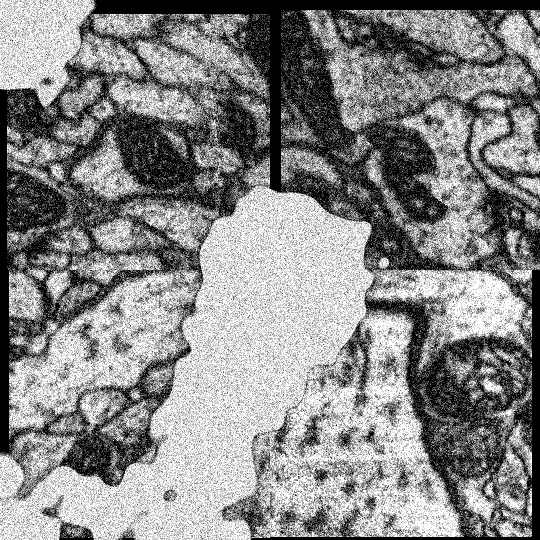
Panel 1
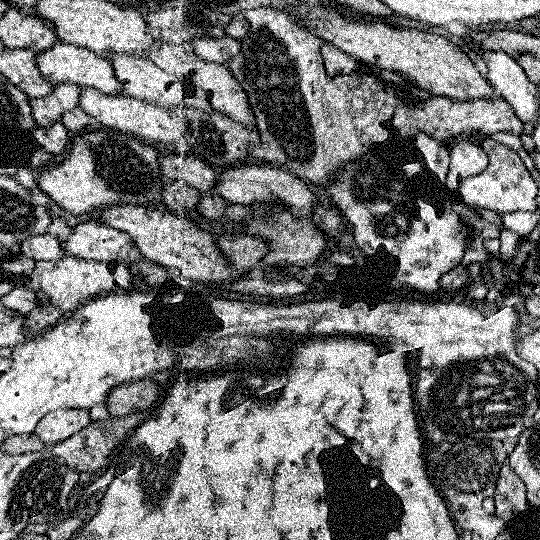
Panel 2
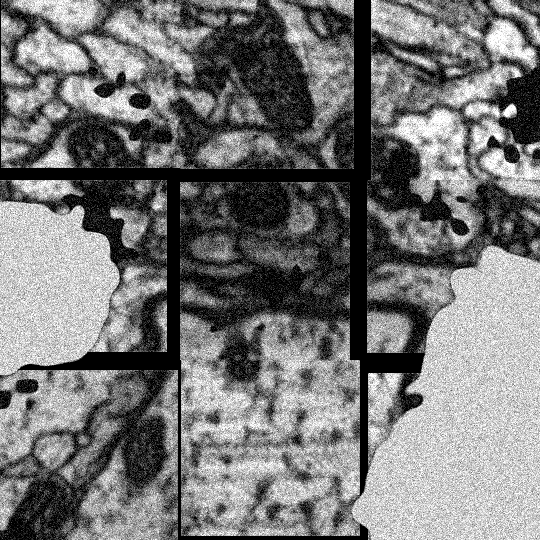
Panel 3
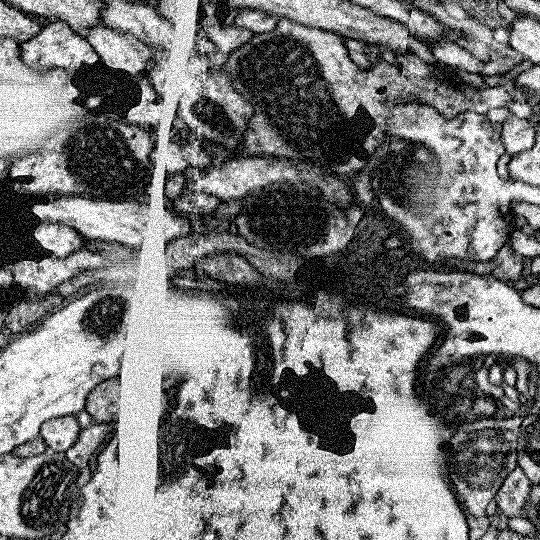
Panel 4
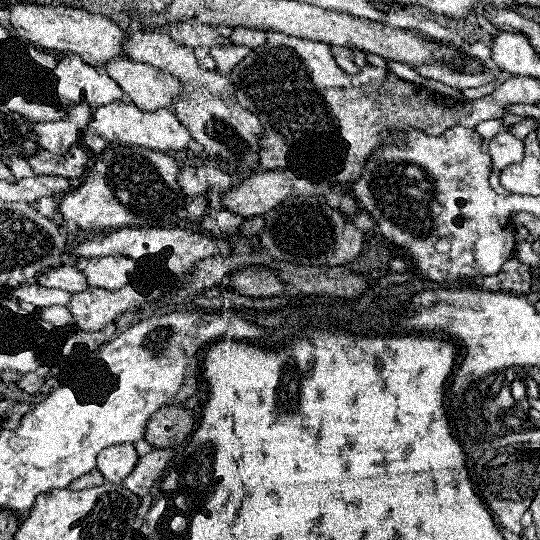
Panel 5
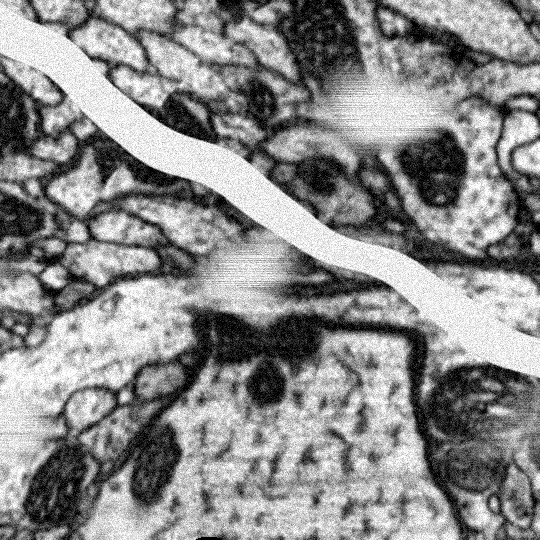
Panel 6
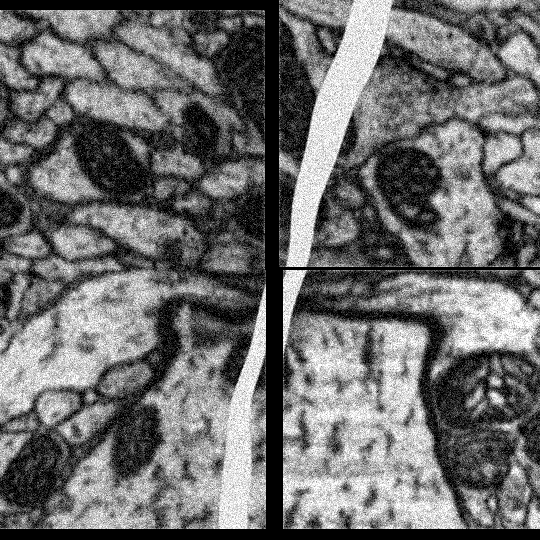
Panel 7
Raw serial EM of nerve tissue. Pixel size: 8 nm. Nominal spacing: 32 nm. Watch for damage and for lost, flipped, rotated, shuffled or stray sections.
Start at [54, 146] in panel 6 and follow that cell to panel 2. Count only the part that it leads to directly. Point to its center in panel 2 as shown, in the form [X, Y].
[55, 140]

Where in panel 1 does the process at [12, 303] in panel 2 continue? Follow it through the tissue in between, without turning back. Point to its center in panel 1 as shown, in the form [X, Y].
[58, 283]

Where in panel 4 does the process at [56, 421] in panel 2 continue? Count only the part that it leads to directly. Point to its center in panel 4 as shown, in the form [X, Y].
[60, 434]

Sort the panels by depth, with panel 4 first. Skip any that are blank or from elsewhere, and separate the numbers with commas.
4, 5, 3, 7, 1, 6, 2

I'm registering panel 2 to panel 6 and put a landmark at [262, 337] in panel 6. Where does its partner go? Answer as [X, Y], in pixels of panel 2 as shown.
[232, 350]

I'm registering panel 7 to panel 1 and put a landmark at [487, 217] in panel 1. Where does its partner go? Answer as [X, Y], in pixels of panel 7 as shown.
[498, 241]

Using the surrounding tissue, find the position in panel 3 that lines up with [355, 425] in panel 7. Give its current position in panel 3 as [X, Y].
[319, 418]

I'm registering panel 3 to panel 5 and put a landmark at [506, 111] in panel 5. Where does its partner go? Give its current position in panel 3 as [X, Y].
[491, 93]

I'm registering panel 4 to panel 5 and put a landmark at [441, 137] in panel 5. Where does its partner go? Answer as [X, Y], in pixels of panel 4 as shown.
[452, 121]

